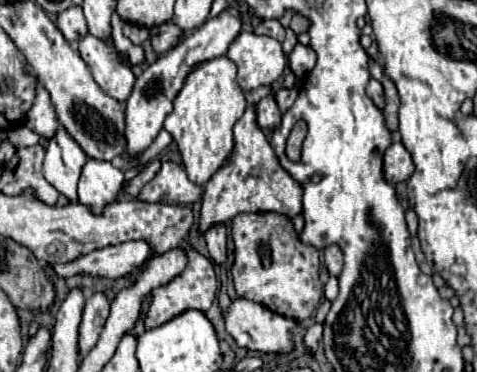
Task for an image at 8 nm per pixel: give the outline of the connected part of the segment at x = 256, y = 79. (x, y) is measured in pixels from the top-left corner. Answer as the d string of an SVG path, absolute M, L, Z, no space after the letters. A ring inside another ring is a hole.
M241 32L229 46L227 58L237 64L237 82L243 92L255 90L263 84L275 84L287 66L287 56L281 50L281 44L271 36L259 36L255 32Z

